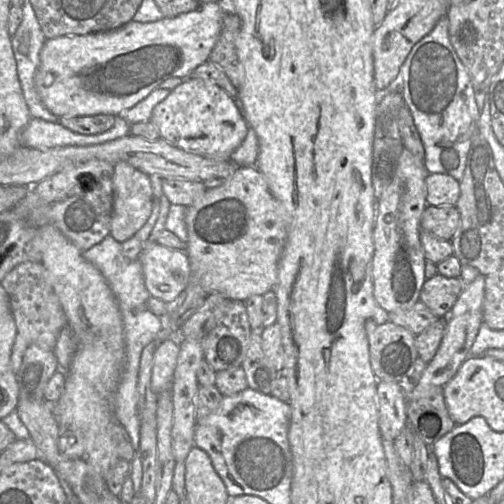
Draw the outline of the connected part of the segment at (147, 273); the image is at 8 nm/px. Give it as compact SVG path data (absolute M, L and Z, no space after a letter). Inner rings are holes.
M144 243L140 255L145 286L151 297L166 304L174 304L190 282L190 261L185 251L169 249L158 243Z

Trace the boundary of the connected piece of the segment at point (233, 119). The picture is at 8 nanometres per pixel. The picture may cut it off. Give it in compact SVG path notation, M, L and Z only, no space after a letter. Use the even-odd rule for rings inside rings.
M195 78L183 79L180 85L157 104L152 111L150 122L159 131L160 138L172 146L188 153L219 160L230 160L231 154L242 144L249 129L234 98L216 84Z

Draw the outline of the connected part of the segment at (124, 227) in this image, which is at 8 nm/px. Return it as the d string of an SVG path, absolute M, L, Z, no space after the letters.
M117 162L113 175L113 211L110 236L121 244L135 236L149 219L153 208L153 190L149 176L127 162Z

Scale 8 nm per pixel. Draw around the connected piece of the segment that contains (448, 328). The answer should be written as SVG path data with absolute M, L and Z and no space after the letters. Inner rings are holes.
M479 274L476 279L468 284L463 284L463 289L453 305L449 316L447 318L440 318L445 320L445 331L439 348L433 357L433 359L427 364L419 381L415 384L410 392L412 398L425 397L431 388L435 386L442 386L450 381L450 379L456 374L461 364L470 356L470 349L475 341L477 333L481 324L483 323L482 304L485 292L485 279L486 276Z

